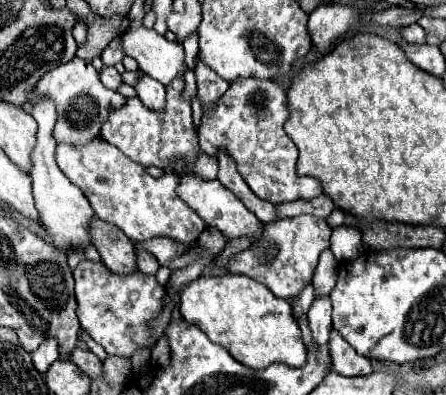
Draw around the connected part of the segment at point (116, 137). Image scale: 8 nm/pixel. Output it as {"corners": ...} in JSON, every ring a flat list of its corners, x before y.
{"corners":[[177,78,167,86,167,106,161,112,143,106,143,102,137,96,129,98,123,108,111,112,109,120,101,128,101,138,117,146,125,156,129,156,141,166,165,168,177,158,185,158,187,162,193,162,197,156,199,142,191,120,191,104,181,100,183,84,185,84,183,78]]}

